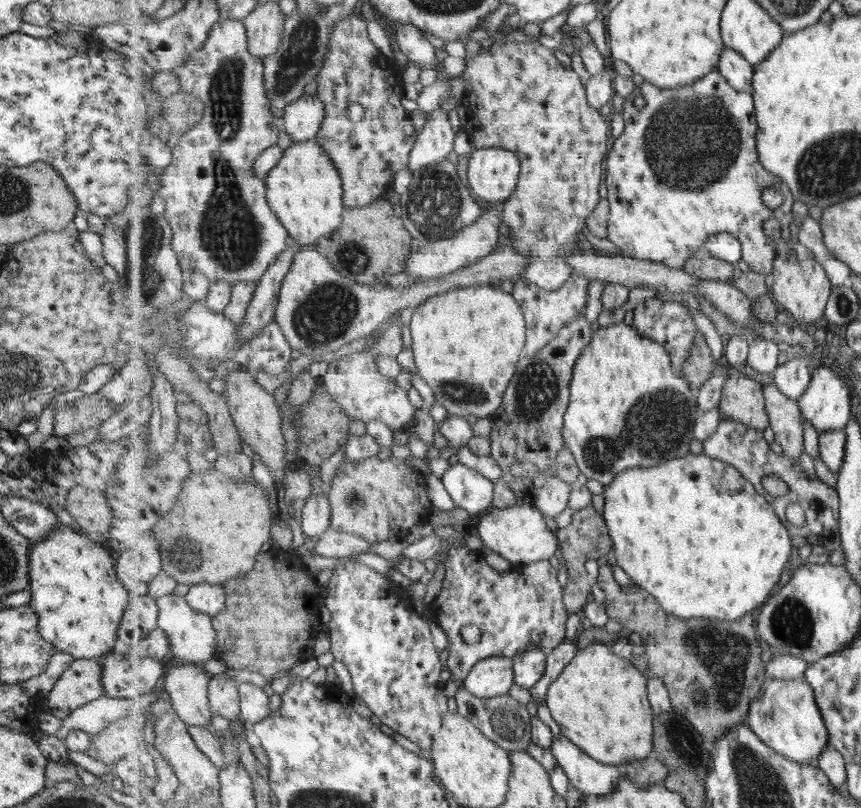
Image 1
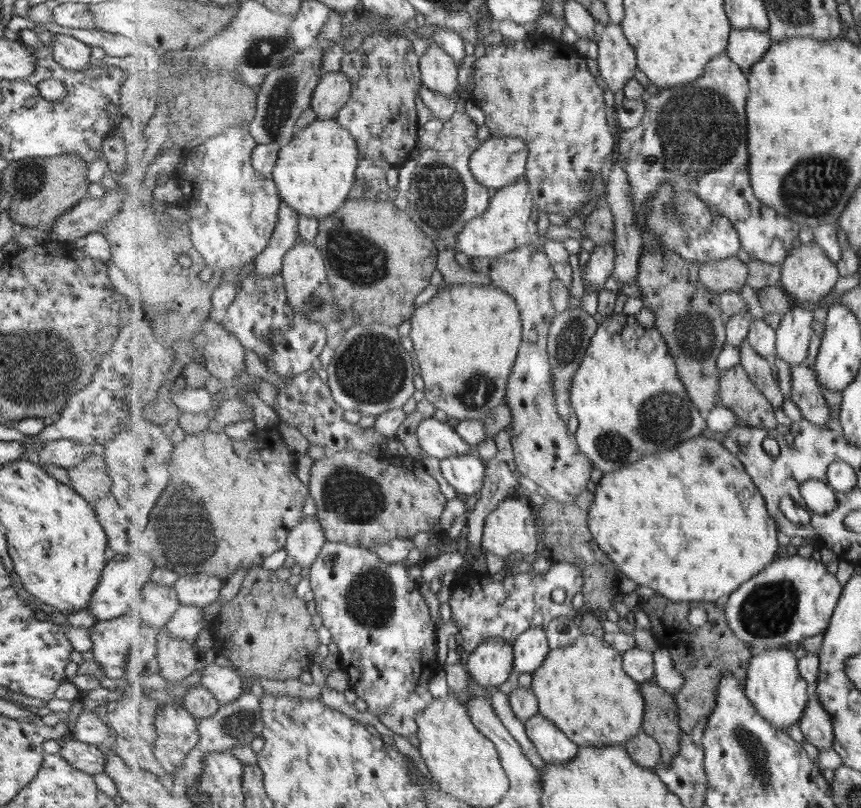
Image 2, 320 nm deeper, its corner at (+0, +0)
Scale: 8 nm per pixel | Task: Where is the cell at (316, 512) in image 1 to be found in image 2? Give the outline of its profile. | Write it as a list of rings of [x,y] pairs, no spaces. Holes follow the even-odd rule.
[[[304,516],[298,527],[290,532],[286,552],[299,566],[311,567],[319,558],[326,542],[326,532],[318,516]]]

